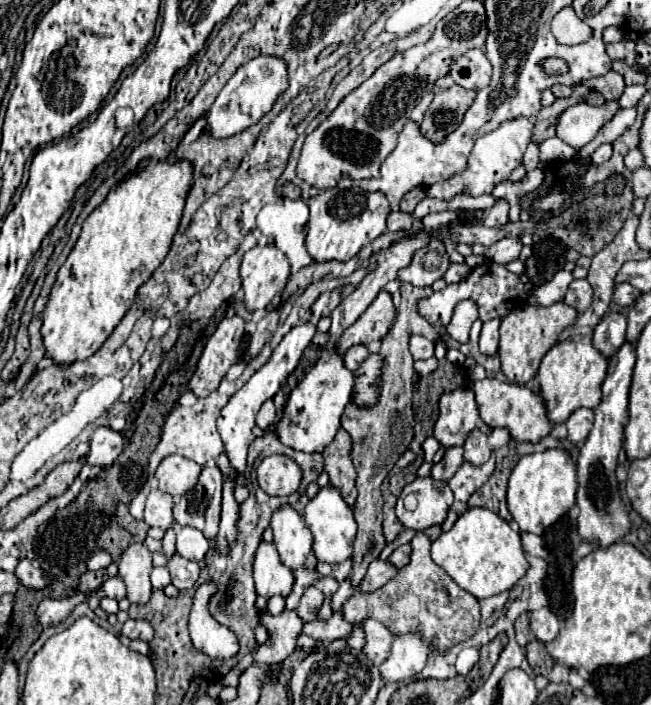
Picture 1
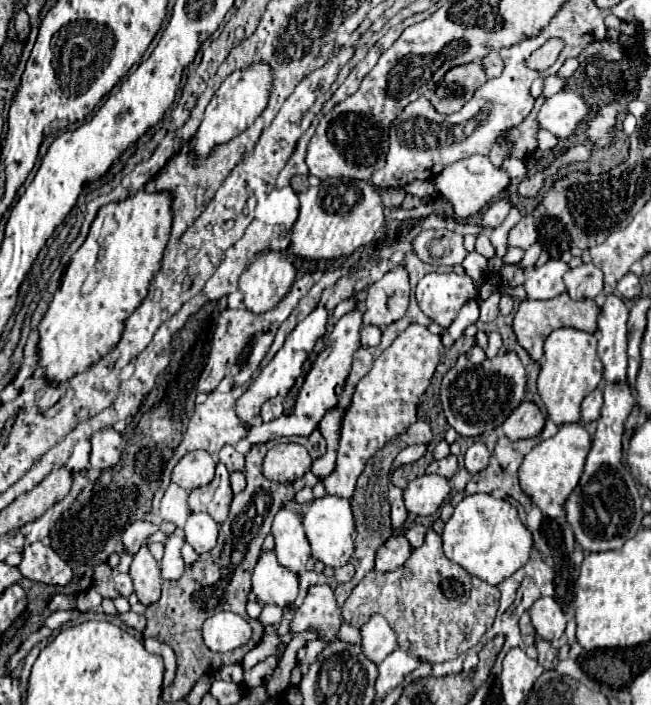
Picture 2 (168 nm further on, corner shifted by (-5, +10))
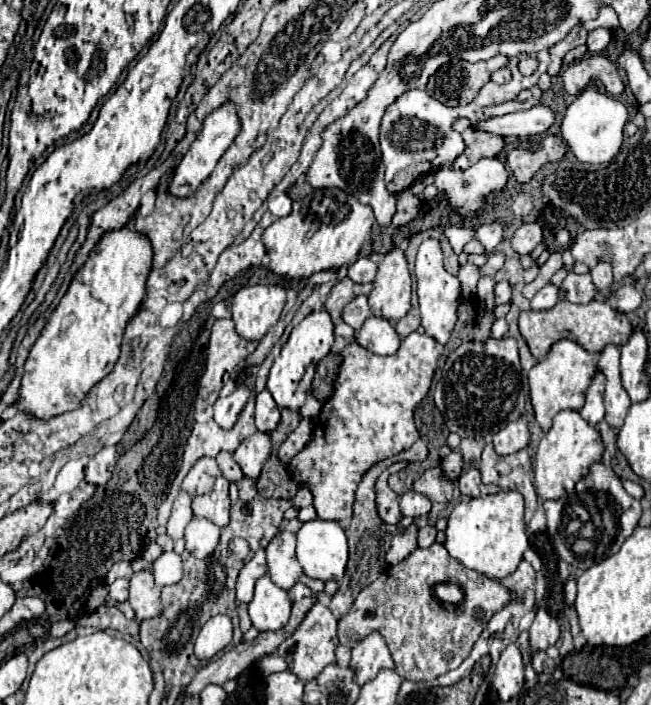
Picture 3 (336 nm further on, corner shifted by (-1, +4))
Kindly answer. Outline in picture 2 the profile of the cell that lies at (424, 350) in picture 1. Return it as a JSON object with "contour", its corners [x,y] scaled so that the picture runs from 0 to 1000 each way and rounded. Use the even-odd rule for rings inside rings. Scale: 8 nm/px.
{"contour":[[[628,461],[585,504],[576,509],[570,526],[548,543],[542,572],[530,586],[524,603],[524,628],[518,637],[518,665],[512,677],[499,677],[502,699],[539,708],[548,677],[564,651],[585,637],[601,620],[619,614],[641,594],[641,569],[653,557],[680,504],[677,478],[665,475],[650,461]]]}

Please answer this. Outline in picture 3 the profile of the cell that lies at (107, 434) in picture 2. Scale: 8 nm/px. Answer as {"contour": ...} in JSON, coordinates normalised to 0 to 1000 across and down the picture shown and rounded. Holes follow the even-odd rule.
{"contour":[[[158,634],[155,640],[149,640],[137,660],[131,662],[131,682],[140,688],[158,688],[171,679],[174,665],[180,657],[180,645],[177,645],[177,634]]]}

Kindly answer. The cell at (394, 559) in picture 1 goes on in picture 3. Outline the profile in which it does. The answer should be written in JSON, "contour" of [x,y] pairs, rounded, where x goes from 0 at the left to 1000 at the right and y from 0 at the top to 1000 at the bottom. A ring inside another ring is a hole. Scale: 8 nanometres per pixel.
{"contour":[[[665,745],[647,748],[647,750],[644,750],[644,762],[641,762],[644,776],[662,776],[662,773],[668,770],[668,759],[671,759],[671,750],[668,750]]]}

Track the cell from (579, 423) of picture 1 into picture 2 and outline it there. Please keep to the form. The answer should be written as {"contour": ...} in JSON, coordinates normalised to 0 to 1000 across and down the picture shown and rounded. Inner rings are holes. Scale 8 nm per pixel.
{"contour":[[[926,543],[896,566],[896,572],[892,572],[892,600],[914,597],[920,591],[923,574],[926,574]]]}

